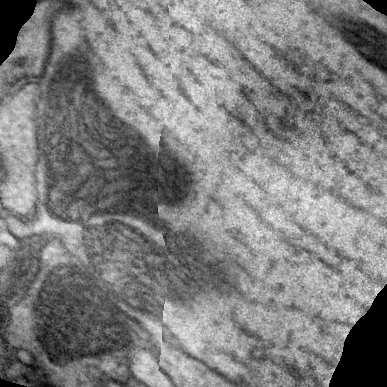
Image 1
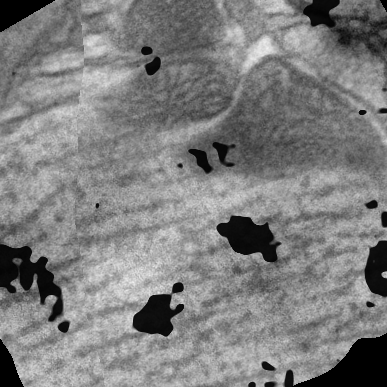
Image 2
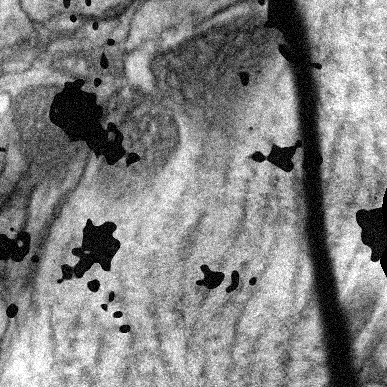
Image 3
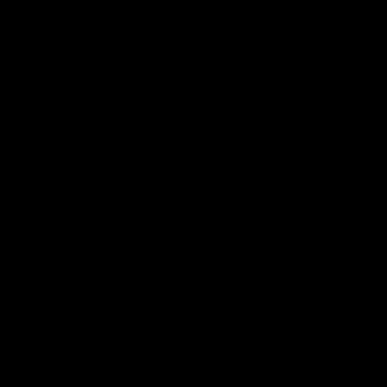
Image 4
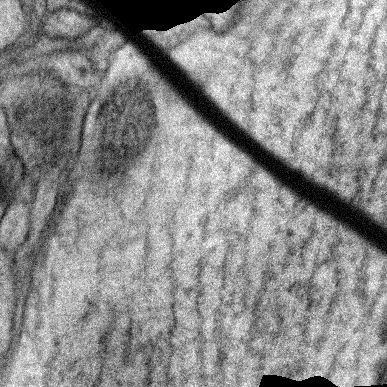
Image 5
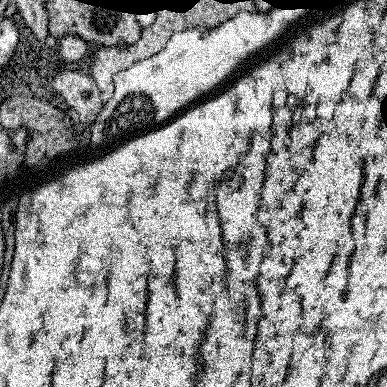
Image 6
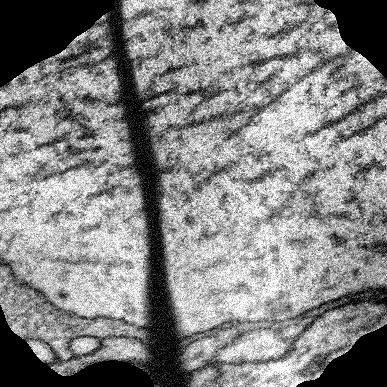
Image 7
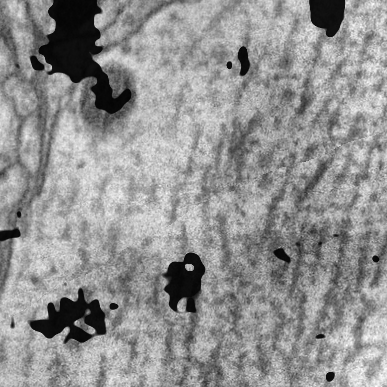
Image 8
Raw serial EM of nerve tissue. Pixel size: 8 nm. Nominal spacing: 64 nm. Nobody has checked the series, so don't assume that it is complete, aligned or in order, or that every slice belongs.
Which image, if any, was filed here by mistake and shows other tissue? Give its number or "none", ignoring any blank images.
none

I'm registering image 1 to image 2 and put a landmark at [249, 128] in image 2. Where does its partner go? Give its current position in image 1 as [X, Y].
[119, 189]

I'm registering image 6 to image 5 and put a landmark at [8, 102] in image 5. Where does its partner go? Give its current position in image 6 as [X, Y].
[18, 122]

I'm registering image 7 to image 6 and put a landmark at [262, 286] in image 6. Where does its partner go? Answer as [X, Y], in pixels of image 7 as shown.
[220, 76]

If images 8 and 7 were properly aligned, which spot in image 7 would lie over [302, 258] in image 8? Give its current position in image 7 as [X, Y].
[180, 82]

